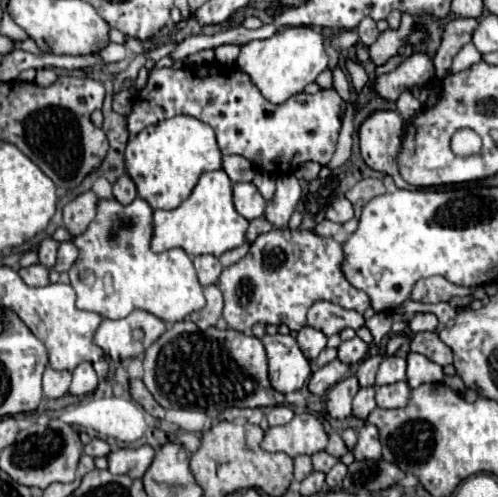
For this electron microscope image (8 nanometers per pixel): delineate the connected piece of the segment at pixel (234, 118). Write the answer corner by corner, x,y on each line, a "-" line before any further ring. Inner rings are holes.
206,63
200,67
182,67
182,69
152,67
146,87
138,93
134,101
134,111
128,115
128,131
130,137
134,137
148,125
156,125
176,115
192,115
212,125
218,137
220,151
224,155
242,155
256,169
280,177
284,173
294,173
306,161
316,161
320,165
326,165
332,159
340,133
340,103
342,103
340,95
334,89
328,89
328,91
318,91
314,95
298,93
288,101
274,105
264,99
260,89
252,83
252,79
244,71
234,69
232,65

